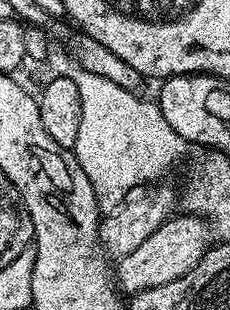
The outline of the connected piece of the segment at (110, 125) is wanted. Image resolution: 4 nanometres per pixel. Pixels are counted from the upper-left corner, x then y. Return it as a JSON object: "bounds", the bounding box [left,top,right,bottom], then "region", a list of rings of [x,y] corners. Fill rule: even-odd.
{"bounds":[47,50,189,206],"region":[[[66,50],[49,53],[47,64],[54,75],[69,78],[79,87],[81,126],[73,151],[100,201],[112,200],[115,206],[124,203],[135,180],[155,182],[166,177],[163,175],[189,151],[187,140],[165,122],[154,99],[142,100],[142,95],[109,82],[109,78],[89,74]]]}

